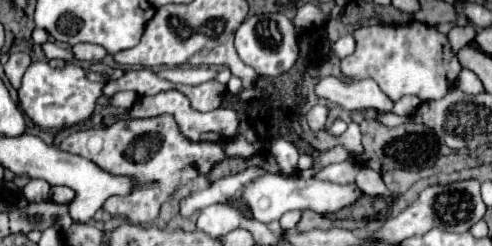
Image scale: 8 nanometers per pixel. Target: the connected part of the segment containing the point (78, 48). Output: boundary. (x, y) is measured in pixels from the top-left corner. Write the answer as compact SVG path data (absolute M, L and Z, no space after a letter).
M76 44L72 48L72 54L78 62L100 62L106 56L106 50L96 44Z

